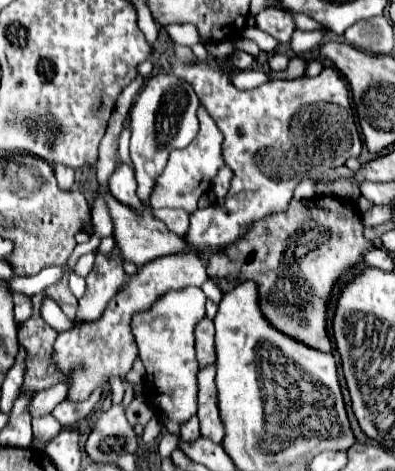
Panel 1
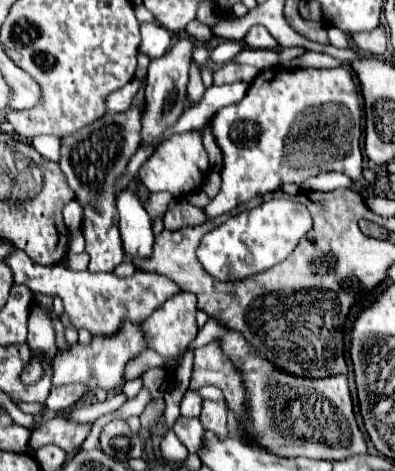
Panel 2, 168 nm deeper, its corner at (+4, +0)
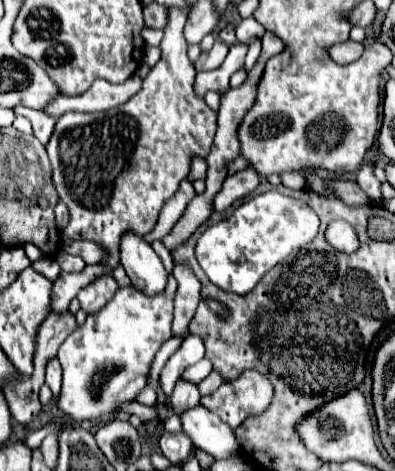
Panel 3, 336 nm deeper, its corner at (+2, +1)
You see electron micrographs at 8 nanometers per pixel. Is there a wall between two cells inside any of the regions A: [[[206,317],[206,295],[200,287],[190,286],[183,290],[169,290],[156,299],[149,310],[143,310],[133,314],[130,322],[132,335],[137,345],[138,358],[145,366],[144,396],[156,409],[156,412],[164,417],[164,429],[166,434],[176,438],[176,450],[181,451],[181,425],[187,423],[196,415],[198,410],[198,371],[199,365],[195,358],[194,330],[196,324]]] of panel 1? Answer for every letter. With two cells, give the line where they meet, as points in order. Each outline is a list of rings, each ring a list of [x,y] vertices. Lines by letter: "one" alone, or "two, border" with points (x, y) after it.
A: one

